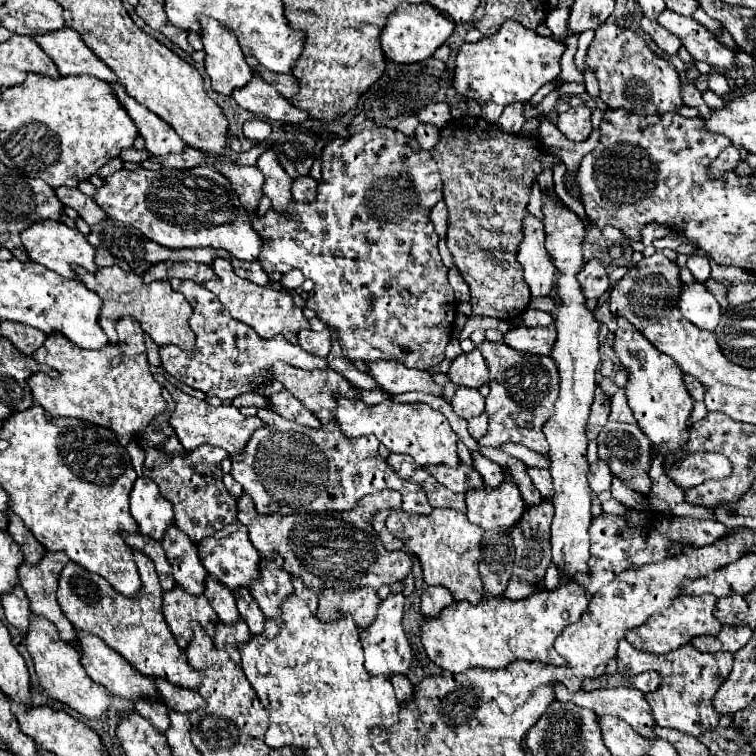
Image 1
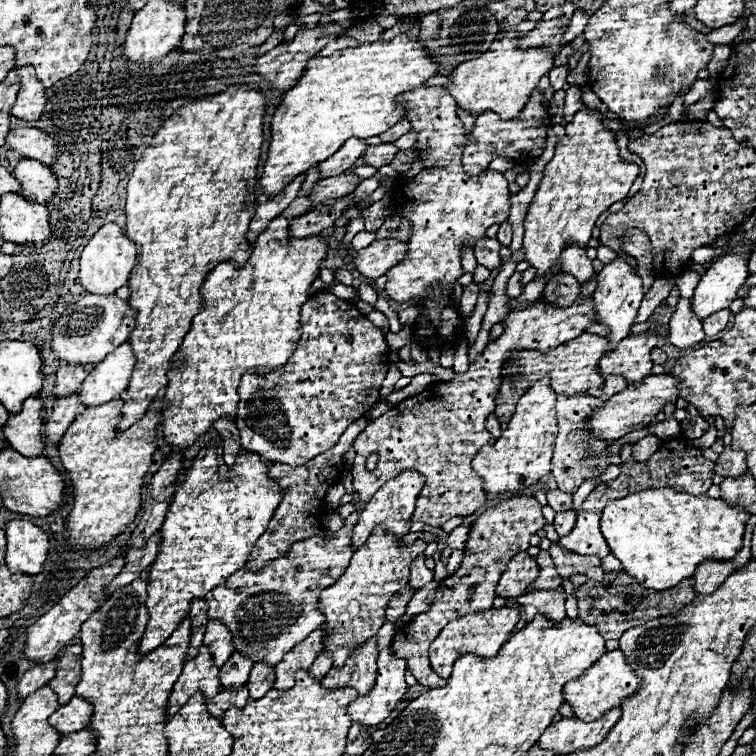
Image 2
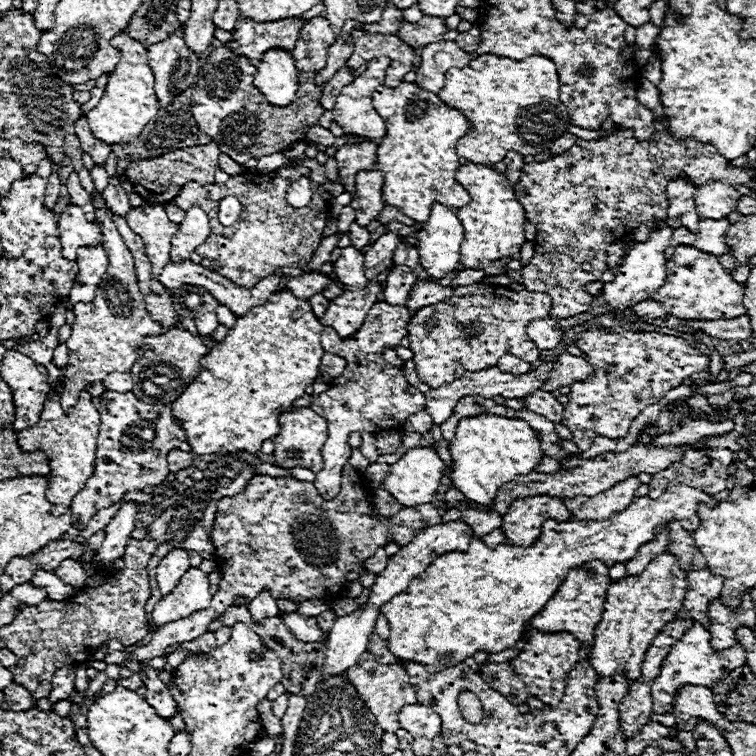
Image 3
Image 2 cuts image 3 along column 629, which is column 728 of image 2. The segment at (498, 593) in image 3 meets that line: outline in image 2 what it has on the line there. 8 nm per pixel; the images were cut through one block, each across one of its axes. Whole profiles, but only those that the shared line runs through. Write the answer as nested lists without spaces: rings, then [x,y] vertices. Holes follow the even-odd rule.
[[[648,488],[632,496],[610,502],[602,512],[600,528],[612,556],[616,556],[622,562],[622,568],[626,570],[626,574],[636,578],[642,588],[668,590],[678,586],[682,580],[692,578],[696,568],[704,560],[710,560],[710,558],[732,560],[742,548],[742,536],[744,536],[744,526],[748,518],[750,514],[746,510],[730,508],[720,498],[708,498],[704,494],[700,496],[684,494],[684,492],[676,492],[674,488]]]

